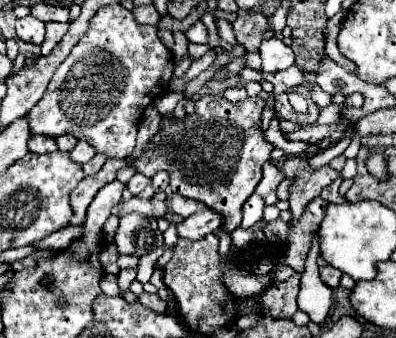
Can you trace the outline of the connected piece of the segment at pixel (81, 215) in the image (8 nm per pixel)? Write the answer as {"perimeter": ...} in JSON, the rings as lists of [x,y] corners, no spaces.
{"perimeter":[[[202,95],[194,99],[194,113],[184,119],[168,117],[158,133],[148,141],[142,155],[128,161],[108,159],[96,175],[84,177],[70,193],[70,203],[74,209],[72,225],[82,225],[86,221],[86,211],[98,189],[116,179],[116,173],[122,167],[132,165],[136,171],[152,177],[160,169],[166,169],[170,175],[172,193],[178,193],[188,199],[196,199],[216,209],[224,217],[224,229],[234,231],[242,221],[242,205],[254,193],[260,177],[262,165],[270,159],[274,145],[266,141],[262,129],[262,113],[266,101],[260,97],[232,103],[226,97]]]}

